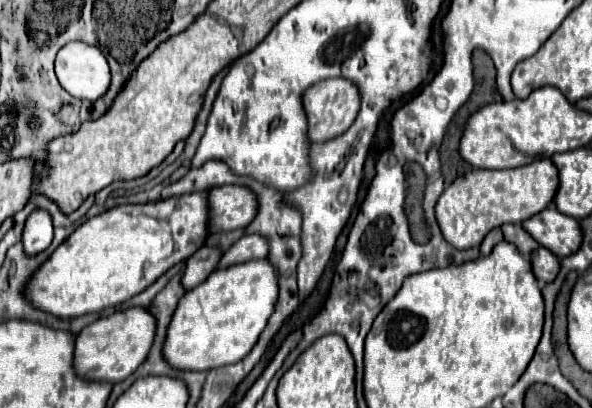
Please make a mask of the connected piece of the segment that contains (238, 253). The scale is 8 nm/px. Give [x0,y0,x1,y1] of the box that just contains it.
[217,234,267,270]

